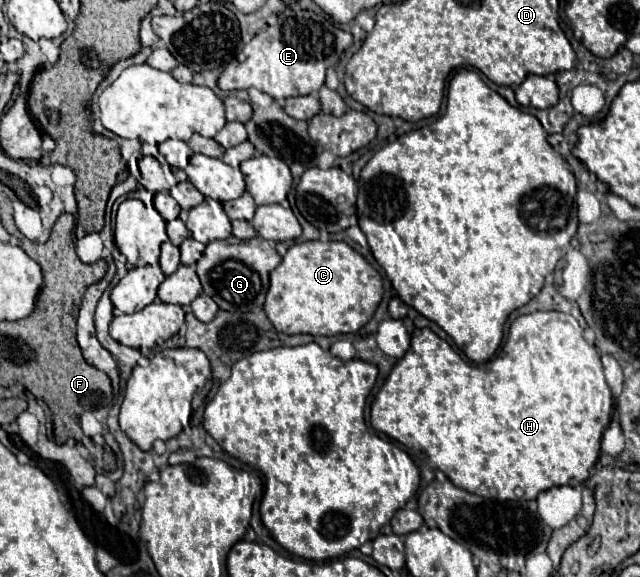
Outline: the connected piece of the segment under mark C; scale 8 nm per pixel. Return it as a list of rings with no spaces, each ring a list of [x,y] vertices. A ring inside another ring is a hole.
[[[301,242],[293,244],[283,256],[281,264],[271,272],[271,286],[265,296],[265,314],[277,332],[283,334],[311,334],[311,336],[337,336],[363,328],[375,314],[383,298],[383,284],[379,272],[349,244],[345,242]]]

